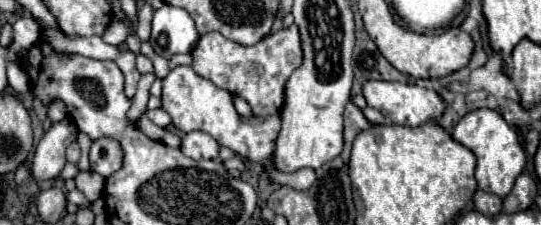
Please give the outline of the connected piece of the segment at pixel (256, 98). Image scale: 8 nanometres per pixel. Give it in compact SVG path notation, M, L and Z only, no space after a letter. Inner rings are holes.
M291 25L289 29L281 29L251 47L243 47L235 41L229 41L221 33L205 33L201 35L191 57L193 57L191 67L199 77L209 79L217 87L245 99L251 105L255 117L267 117L277 115L281 111L285 83L289 75L301 65L303 53L301 53L299 29Z

